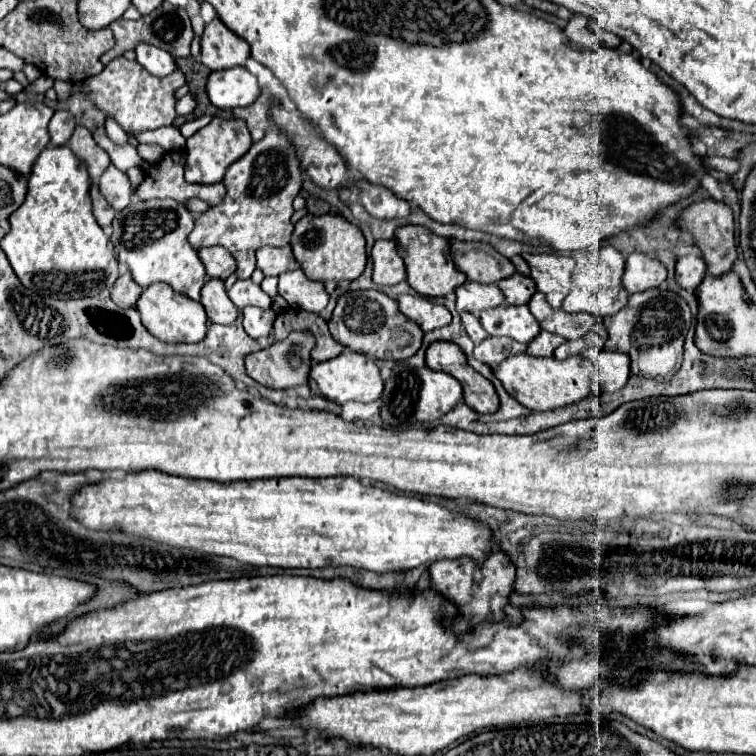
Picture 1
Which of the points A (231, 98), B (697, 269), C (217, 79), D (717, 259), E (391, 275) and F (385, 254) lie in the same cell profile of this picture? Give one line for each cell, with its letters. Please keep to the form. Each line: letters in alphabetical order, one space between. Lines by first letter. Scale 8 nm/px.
A C
B
D
E F

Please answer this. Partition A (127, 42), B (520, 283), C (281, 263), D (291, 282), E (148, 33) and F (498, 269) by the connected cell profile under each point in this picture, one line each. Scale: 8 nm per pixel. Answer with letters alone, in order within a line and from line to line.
A E
B
C
D
F

